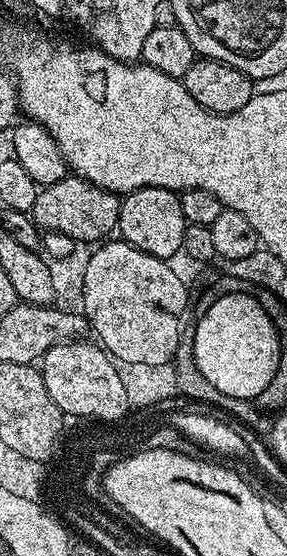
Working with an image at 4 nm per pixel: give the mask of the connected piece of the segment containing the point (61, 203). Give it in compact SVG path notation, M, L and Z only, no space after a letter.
M69 174L62 178L62 182L54 182L40 188L30 215L37 228L44 232L66 234L77 242L100 242L117 231L120 222L120 201L121 197L117 193L107 192L105 188L94 186L81 176Z

